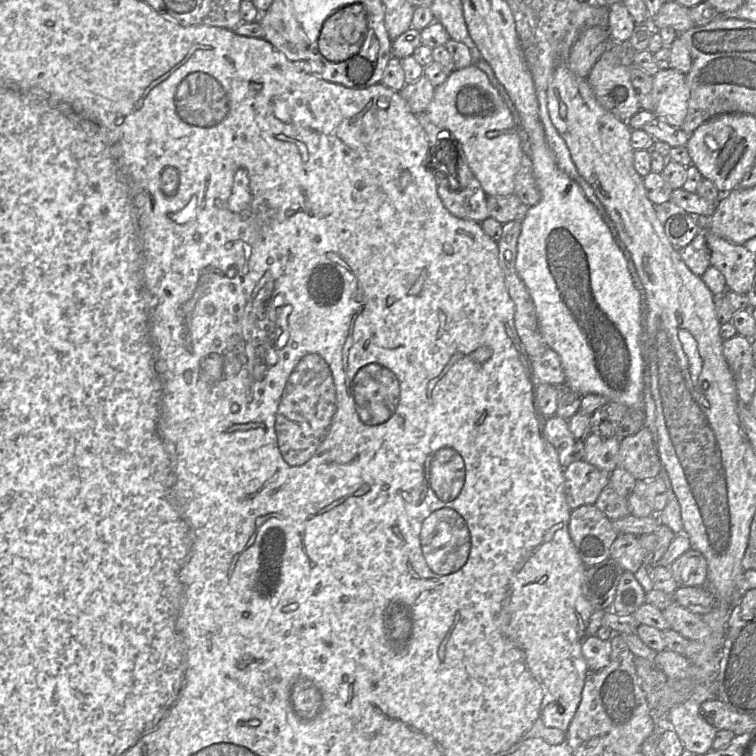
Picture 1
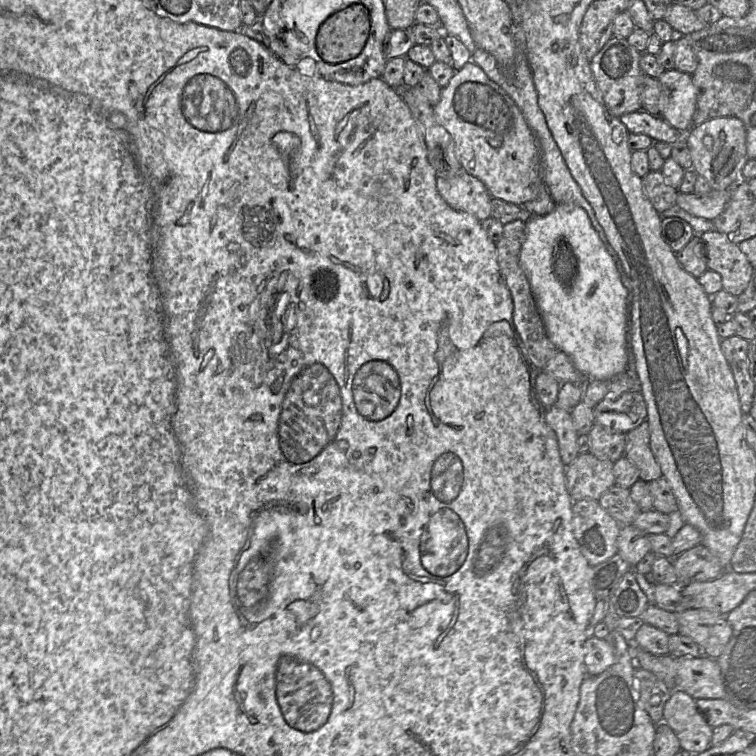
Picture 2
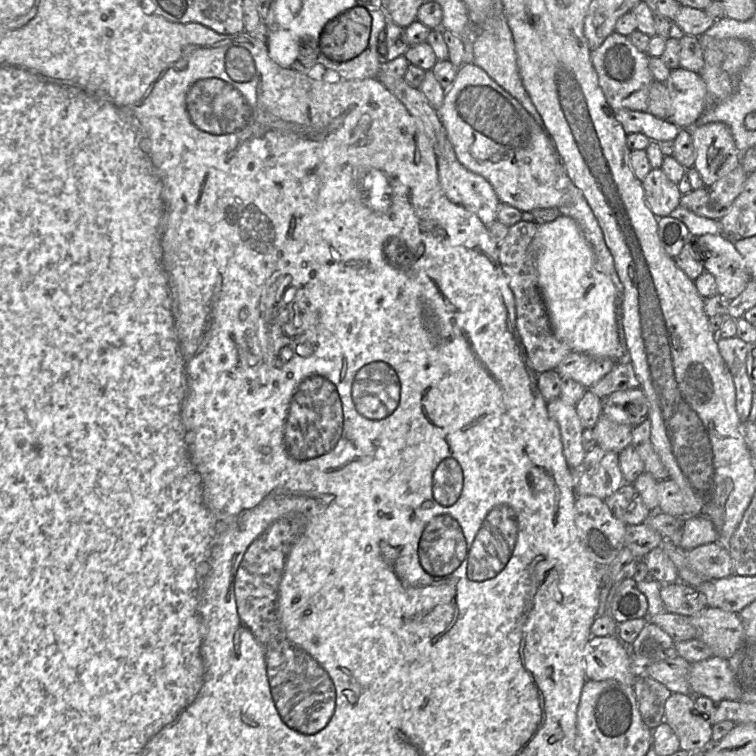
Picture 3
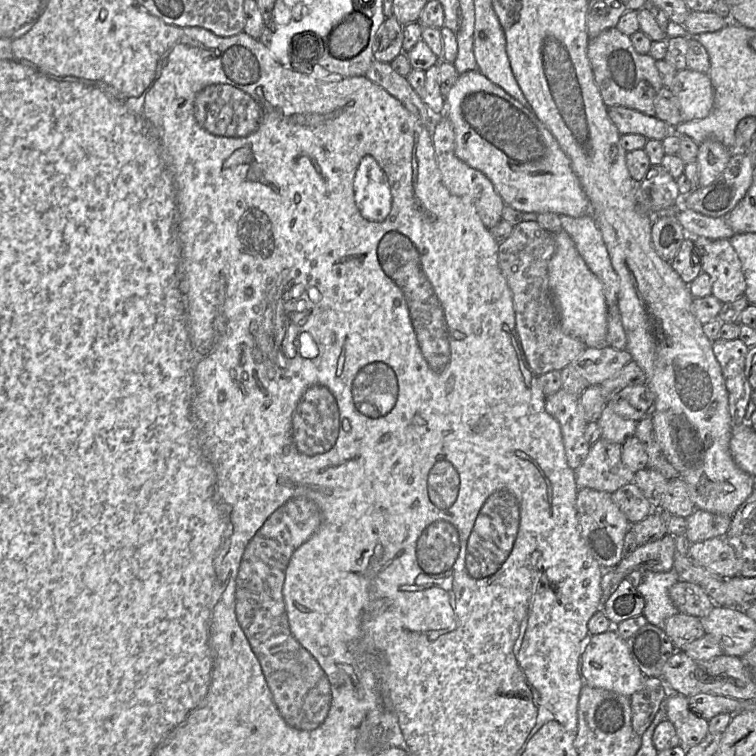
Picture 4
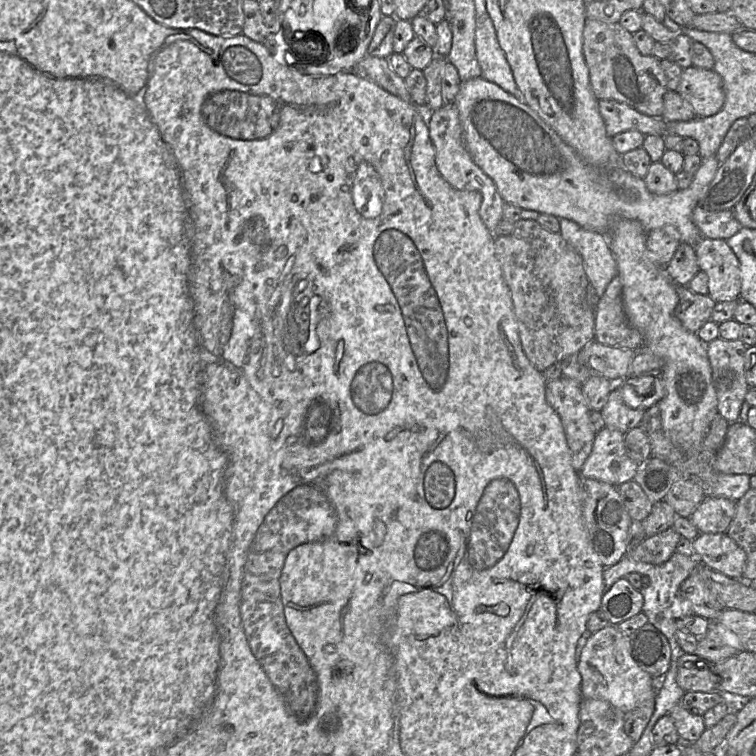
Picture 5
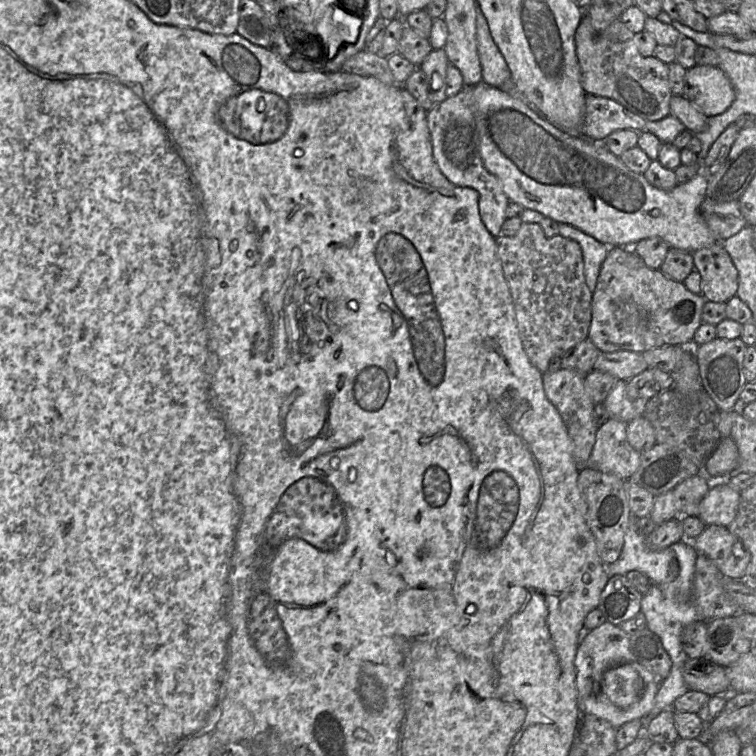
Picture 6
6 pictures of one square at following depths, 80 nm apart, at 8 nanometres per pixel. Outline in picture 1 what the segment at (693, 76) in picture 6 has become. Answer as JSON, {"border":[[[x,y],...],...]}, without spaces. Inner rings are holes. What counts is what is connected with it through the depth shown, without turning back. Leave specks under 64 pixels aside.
{"border":[[[672,68],[659,70],[653,76],[653,88],[655,115],[671,126],[681,127],[687,115],[690,98],[686,75]]]}

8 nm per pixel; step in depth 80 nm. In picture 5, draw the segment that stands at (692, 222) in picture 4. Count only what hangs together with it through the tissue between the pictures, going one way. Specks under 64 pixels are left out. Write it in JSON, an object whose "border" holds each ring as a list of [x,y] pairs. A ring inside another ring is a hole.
{"border":[[[697,205],[693,210],[692,220],[702,236],[709,239],[727,240],[742,228],[733,214],[733,209],[708,211]]]}

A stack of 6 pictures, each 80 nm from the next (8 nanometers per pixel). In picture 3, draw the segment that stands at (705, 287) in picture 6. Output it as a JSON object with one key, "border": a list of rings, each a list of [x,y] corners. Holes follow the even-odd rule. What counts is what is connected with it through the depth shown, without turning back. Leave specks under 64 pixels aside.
{"border":[[[705,234],[696,238],[704,271],[715,277],[717,294],[735,299],[746,288],[751,276],[742,255],[722,234]]]}

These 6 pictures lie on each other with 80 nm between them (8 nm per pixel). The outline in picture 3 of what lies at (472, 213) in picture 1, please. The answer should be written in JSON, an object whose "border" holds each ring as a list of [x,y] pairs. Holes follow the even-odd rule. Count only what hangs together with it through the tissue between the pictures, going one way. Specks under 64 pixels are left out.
{"border":[[[446,138],[446,142],[443,143],[443,145],[441,146],[441,150],[436,151],[436,159],[437,159],[439,182],[445,196],[454,204],[460,205],[465,209],[476,214],[477,217],[481,220],[481,222],[485,226],[496,221],[500,201],[493,187],[485,178],[469,171],[458,161],[453,145],[448,138]]]}

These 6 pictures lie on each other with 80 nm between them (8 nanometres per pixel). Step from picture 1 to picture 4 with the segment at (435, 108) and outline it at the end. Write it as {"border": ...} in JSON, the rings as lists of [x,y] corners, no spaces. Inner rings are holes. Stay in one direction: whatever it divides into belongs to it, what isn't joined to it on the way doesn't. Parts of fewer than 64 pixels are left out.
{"border":[[[478,69],[460,74],[453,87],[445,97],[446,109],[444,115],[449,119],[455,134],[455,154],[470,167],[482,172],[493,184],[495,190],[505,203],[521,213],[555,213],[571,217],[582,217],[591,214],[591,204],[585,195],[581,184],[572,170],[571,163],[567,155],[560,148],[557,140],[544,124],[537,118],[531,107],[522,105],[519,101],[507,94],[501,87],[491,82]]]}

